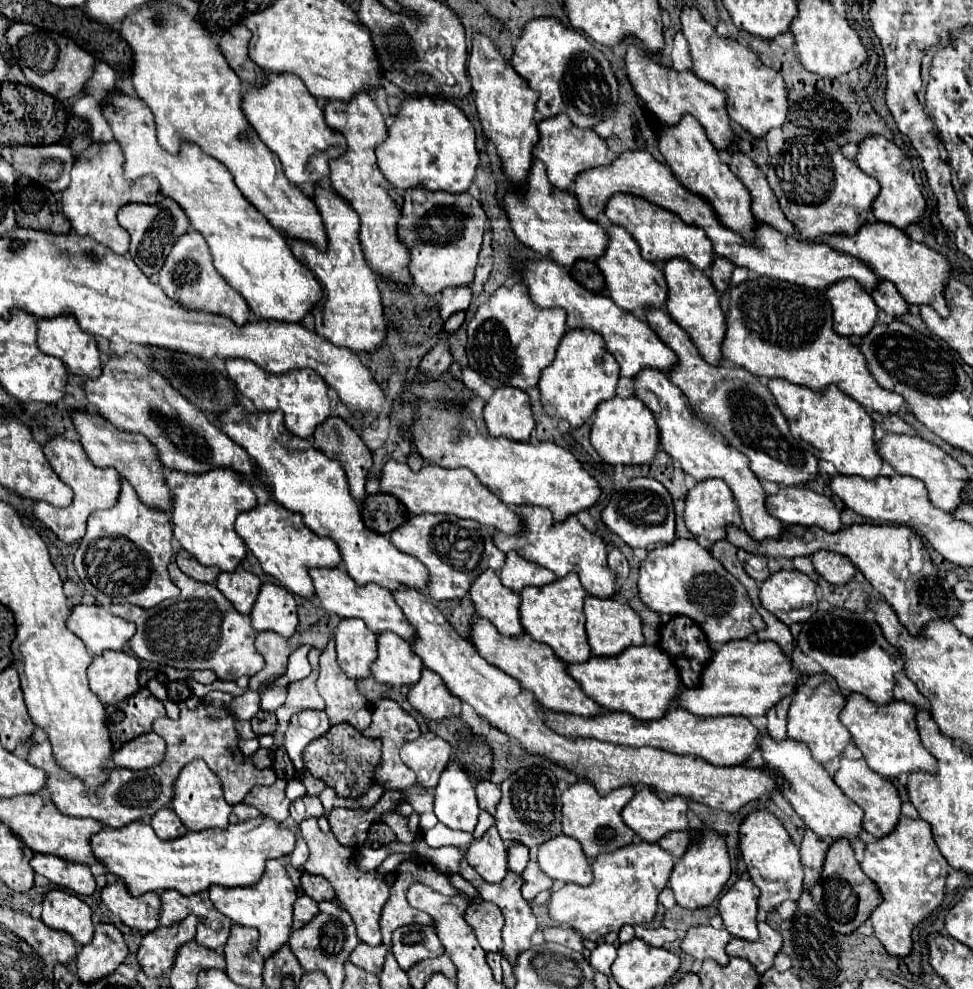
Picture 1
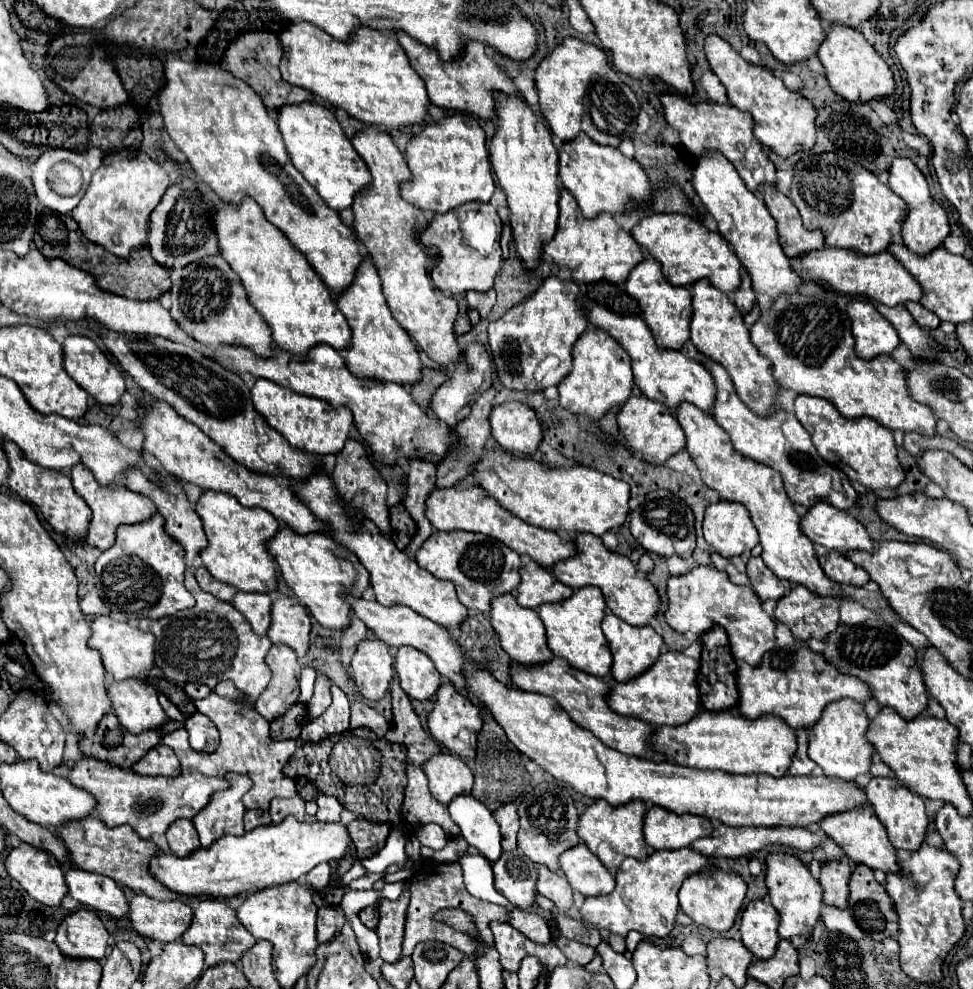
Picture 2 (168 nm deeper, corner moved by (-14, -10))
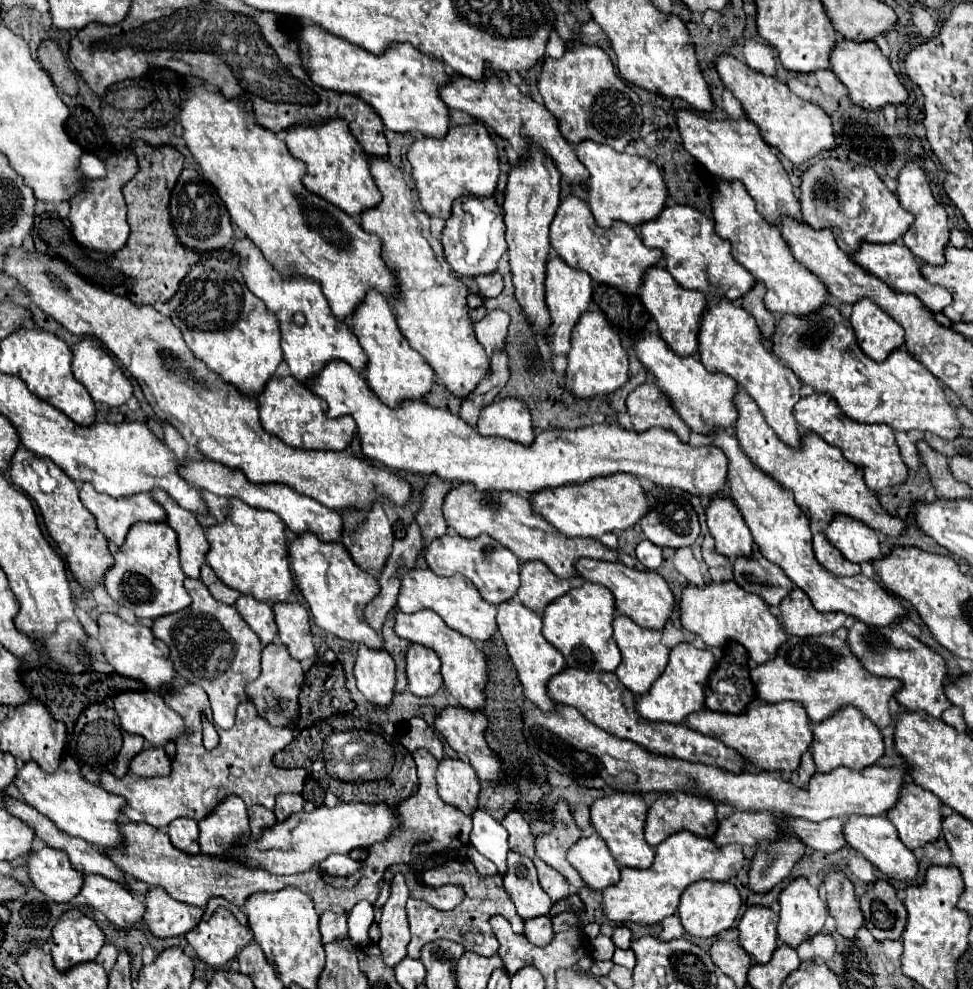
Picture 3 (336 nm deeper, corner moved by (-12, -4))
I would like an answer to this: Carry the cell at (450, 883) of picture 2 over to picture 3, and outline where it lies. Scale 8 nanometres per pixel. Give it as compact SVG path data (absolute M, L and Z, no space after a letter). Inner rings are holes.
M450 860L444 866L438 868L430 868L422 874L424 882L432 888L442 888L446 884L454 884L460 886L464 890L464 900L452 908L452 910L436 910L434 906L422 902L422 900L408 900L406 904L406 912L408 912L408 922L410 922L410 932L412 932L412 940L408 944L408 956L410 958L418 958L420 956L420 948L432 940L438 938L446 938L452 942L460 942L464 946L464 950L468 952L476 952L480 956L492 956L498 950L498 940L494 938L494 932L490 930L490 916L500 914L506 920L516 920L516 932L522 934L522 918L518 916L516 908L512 906L512 900L508 898L504 886L502 886L502 876L496 874L492 878L480 878L478 872L474 870L474 866L468 860Z

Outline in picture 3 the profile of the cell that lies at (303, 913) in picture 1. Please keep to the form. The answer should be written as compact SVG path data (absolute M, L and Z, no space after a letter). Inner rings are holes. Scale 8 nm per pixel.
M324 912L320 916L320 932L322 932L322 942L334 942L340 938L346 938L348 928L346 928L346 914L336 914L336 912Z

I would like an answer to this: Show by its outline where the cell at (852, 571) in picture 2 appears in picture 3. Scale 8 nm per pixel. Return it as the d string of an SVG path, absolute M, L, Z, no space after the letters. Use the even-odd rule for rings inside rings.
M824 534L814 536L814 554L816 554L816 560L836 576L860 574L860 564L848 562L848 558L844 558L844 554L840 554L840 550L836 550L828 544Z

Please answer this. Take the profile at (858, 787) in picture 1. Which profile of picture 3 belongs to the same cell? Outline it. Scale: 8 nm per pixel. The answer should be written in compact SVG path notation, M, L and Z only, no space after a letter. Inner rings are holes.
M914 782L900 788L900 798L886 812L886 818L896 826L900 842L910 850L940 836L940 800Z

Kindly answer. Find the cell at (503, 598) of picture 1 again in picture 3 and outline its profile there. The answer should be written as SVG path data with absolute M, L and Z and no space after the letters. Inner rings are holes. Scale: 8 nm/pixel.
M510 598L498 606L496 622L498 622L498 632L504 638L504 644L508 648L510 660L514 662L514 668L522 682L524 698L532 700L540 710L542 708L546 712L554 710L554 702L546 694L546 682L552 678L552 674L564 670L566 662L564 662L562 654L542 636L542 618L536 612L528 610L522 602Z

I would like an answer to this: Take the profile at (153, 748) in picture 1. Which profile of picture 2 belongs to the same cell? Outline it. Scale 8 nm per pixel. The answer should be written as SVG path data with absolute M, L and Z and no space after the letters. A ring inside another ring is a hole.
M158 744L154 746L146 756L142 756L142 760L138 760L132 770L136 774L142 776L166 776L166 778L174 778L180 774L180 762L174 754L172 748Z

